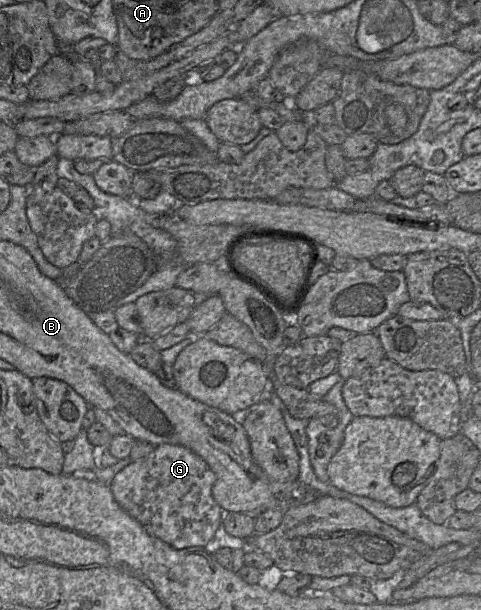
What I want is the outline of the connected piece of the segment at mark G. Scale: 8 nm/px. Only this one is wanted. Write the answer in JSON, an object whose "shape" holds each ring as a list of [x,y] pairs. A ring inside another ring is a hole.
{"shape":[[[163,443],[152,453],[119,471],[109,486],[116,502],[149,534],[175,549],[205,547],[223,521],[223,509],[212,496],[216,477],[208,464],[190,449]]]}

